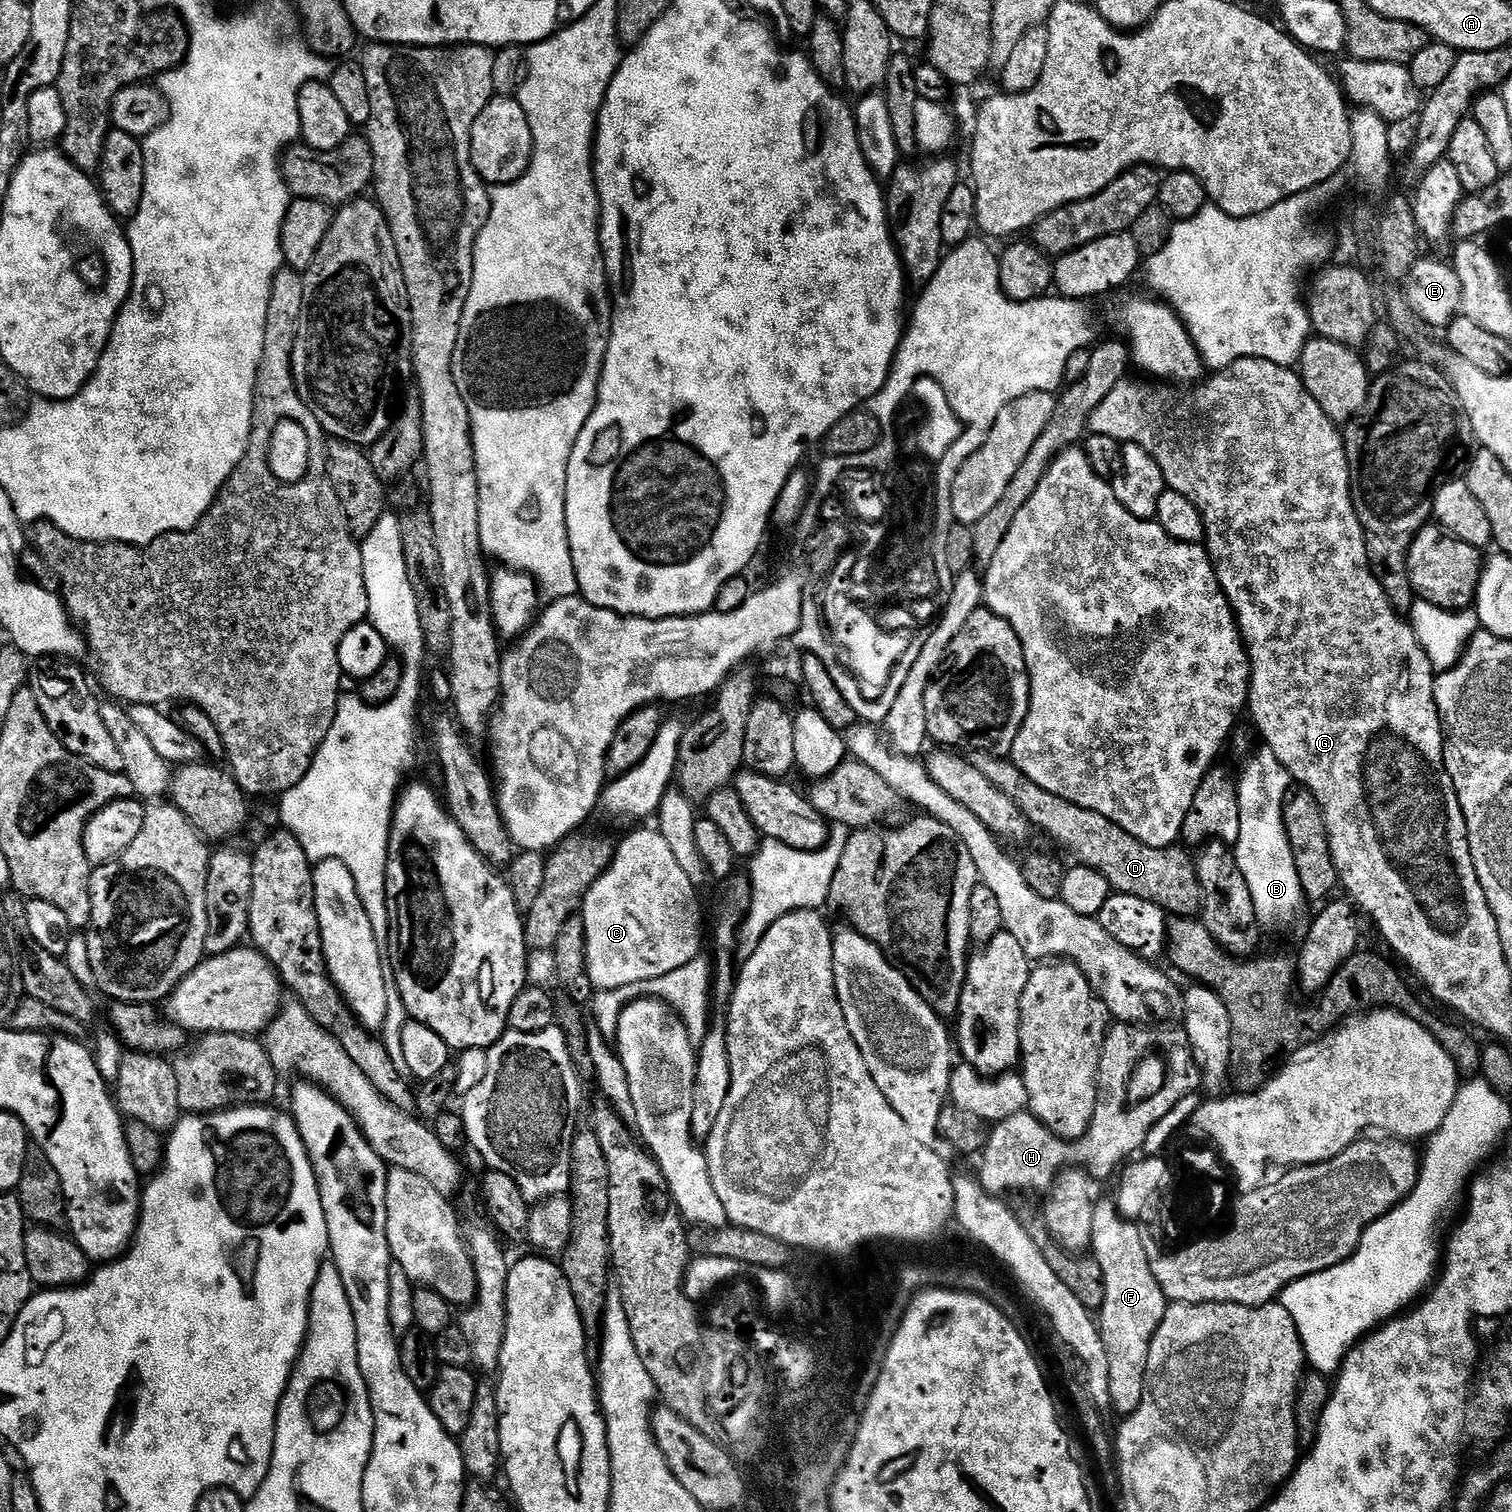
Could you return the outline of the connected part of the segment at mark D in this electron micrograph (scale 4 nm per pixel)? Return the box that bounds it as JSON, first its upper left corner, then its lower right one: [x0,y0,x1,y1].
[975,754,1202,917]

